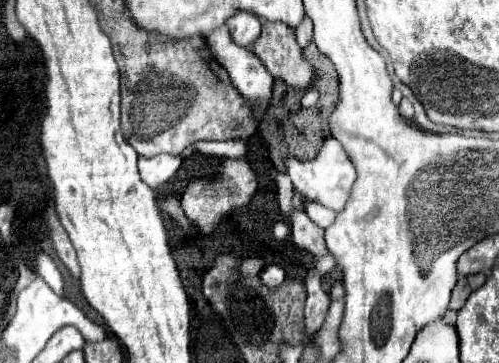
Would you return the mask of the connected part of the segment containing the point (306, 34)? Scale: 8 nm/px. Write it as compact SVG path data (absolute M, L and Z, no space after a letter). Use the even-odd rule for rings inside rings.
M305 17L301 21L301 25L295 29L295 35L297 35L297 43L301 47L307 47L313 41L313 25L311 25L311 19L309 17Z

